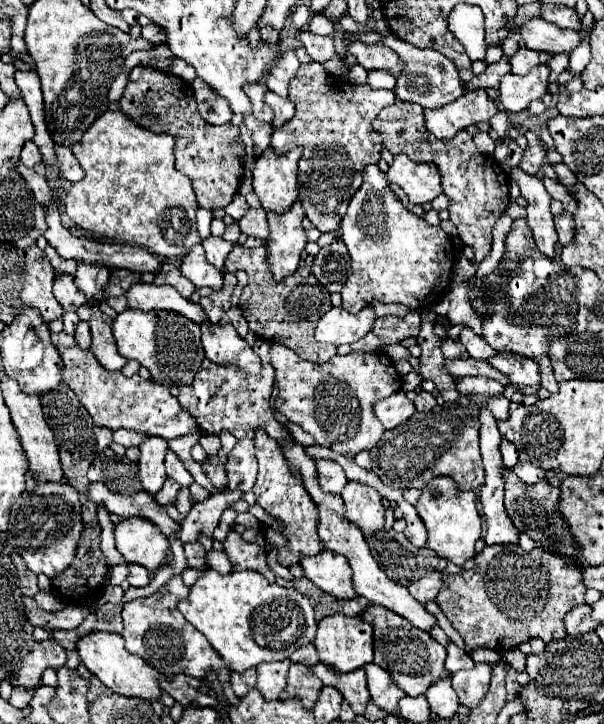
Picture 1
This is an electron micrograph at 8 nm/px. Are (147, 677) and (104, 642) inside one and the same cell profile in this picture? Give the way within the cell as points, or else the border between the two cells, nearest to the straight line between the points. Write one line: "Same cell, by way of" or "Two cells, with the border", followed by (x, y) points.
Same cell, by way of (121, 669)

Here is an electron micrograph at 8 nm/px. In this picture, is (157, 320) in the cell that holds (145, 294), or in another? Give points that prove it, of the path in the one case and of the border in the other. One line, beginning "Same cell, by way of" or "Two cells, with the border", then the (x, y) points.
Two cells, with the border (129, 308), (140, 311), (174, 311), (174, 313), (183, 315), (186, 319), (201, 325)

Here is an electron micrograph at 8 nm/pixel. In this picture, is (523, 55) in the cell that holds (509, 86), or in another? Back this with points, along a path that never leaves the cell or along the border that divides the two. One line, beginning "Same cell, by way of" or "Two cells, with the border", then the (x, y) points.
Two cells, with the border (511, 72), (515, 73), (516, 75), (524, 76), (528, 75), (528, 73), (534, 67), (546, 64)

